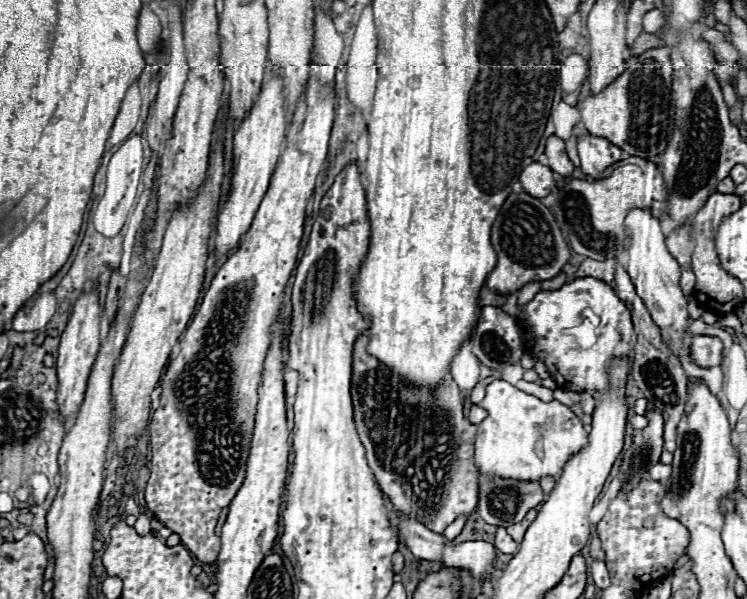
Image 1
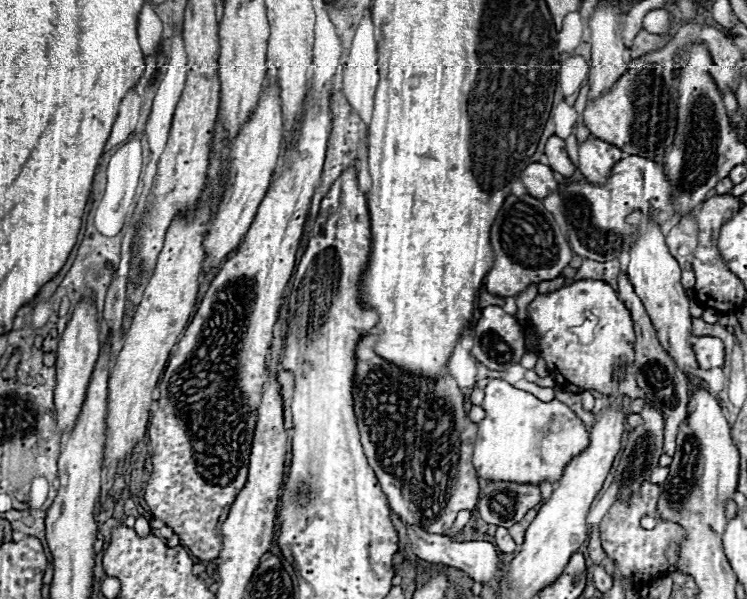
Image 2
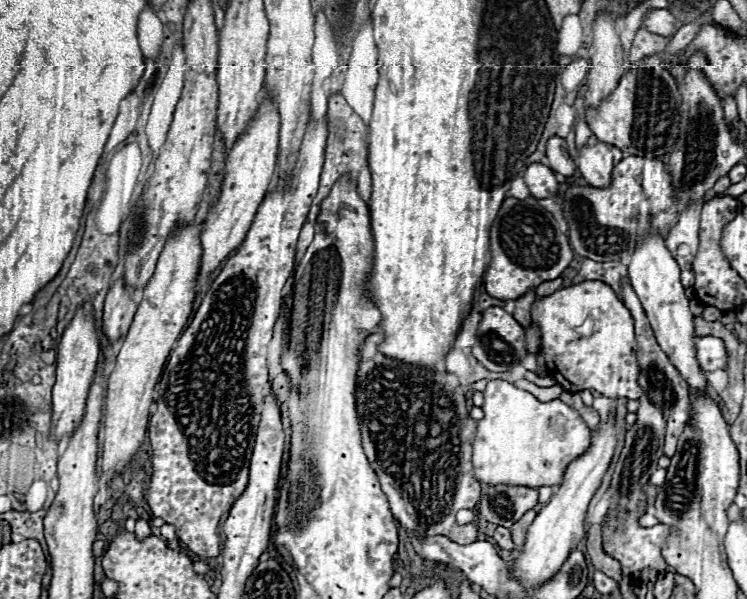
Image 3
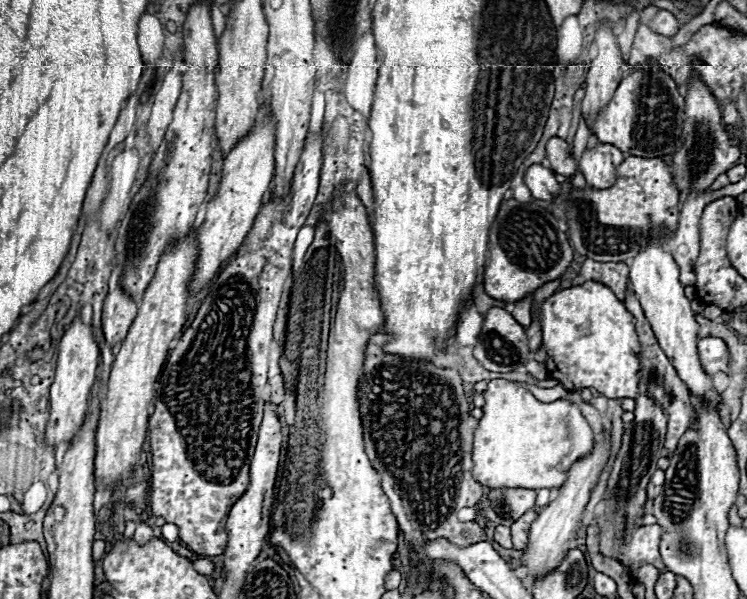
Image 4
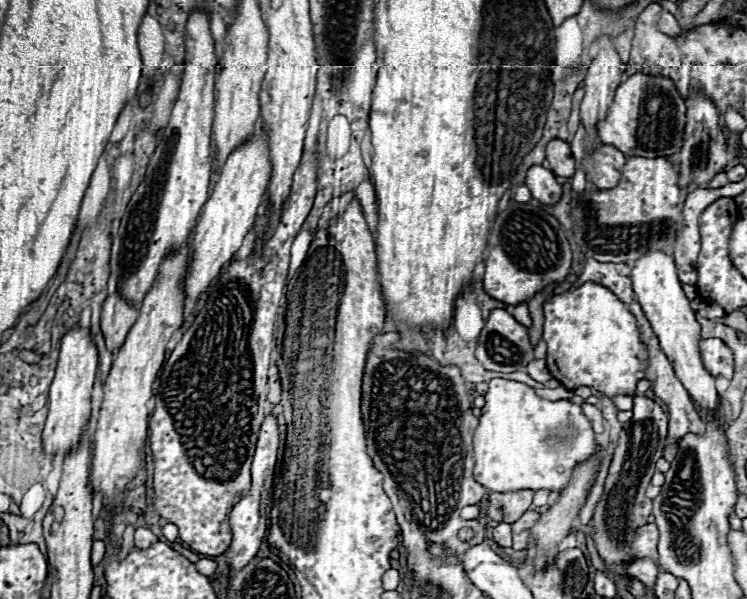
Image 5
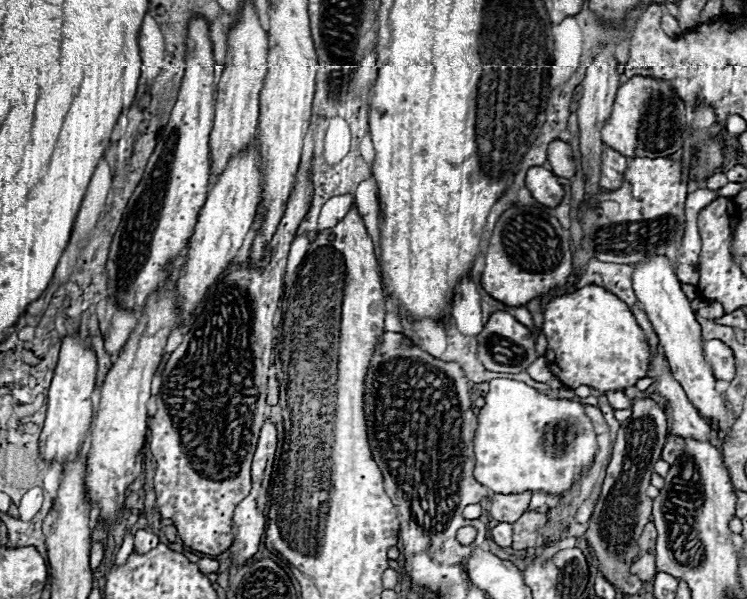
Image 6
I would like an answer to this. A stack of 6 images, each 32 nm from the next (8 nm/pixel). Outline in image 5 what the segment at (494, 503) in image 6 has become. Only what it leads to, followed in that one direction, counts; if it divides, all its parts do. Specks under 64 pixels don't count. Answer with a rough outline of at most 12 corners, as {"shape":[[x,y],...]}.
{"shape":[[534,490],[488,492],[486,516],[512,524]]}

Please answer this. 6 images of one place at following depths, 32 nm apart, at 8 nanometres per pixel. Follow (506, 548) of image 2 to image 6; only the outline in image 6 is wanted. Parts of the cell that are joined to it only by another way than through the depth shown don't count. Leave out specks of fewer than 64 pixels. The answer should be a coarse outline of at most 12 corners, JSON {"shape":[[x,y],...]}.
{"shape":[[500,522],[492,540],[500,548],[512,546],[512,524]]}

